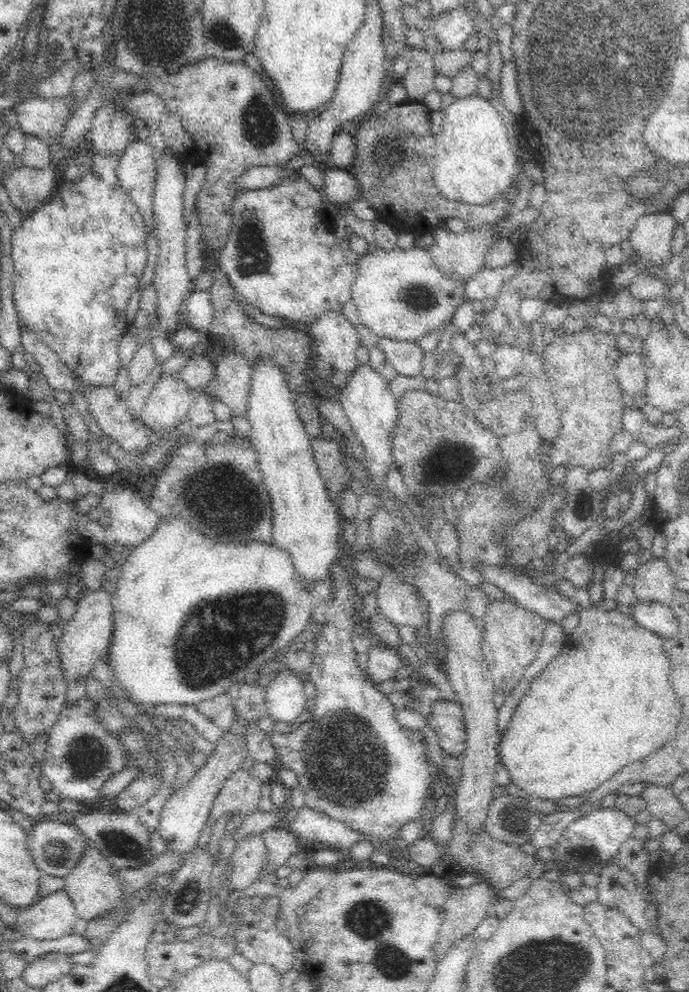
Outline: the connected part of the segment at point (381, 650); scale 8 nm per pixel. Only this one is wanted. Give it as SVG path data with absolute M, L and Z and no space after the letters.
M371 644L366 655L365 672L376 685L384 682L384 680L393 679L398 669L405 666L403 657L385 645Z

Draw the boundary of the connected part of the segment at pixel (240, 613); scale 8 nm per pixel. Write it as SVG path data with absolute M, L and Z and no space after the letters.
M172 519L170 522L160 520L155 533L146 542L130 551L128 560L124 566L121 566L121 571L116 586L111 589L112 640L105 660L117 684L127 693L126 699L139 708L152 708L161 704L197 705L227 693L234 684L249 682L254 678L256 670L268 661L272 661L277 650L288 646L304 630L314 609L312 596L302 591L302 583L296 577L296 571L288 553L278 549L273 542L271 545L256 541L252 544L240 544L236 540L230 540L226 544L218 544L218 542L212 542L210 538L204 538L196 530L192 530L182 519Z

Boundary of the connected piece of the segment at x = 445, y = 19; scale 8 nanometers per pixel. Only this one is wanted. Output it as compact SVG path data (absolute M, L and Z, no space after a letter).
M463 5L431 20L437 41L446 51L464 49L468 38L478 32L474 17Z

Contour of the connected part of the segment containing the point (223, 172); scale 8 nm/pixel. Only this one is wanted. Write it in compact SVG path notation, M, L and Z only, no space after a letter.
M208 56L199 63L185 66L184 70L180 70L180 73L172 74L172 76L165 78L165 82L166 85L164 94L162 95L162 100L164 101L166 112L171 114L174 118L176 118L176 120L179 120L181 125L184 127L184 130L191 135L194 141L196 141L196 144L199 145L199 148L194 150L195 155L197 155L196 160L200 160L207 166L206 181L196 196L197 212L201 214L199 216L199 218L201 218L199 221L201 222L202 240L205 243L204 251L211 250L211 252L217 252L220 251L220 248L225 244L226 236L228 236L228 230L230 230L230 226L232 224L230 206L232 206L232 200L238 195L234 193L234 189L232 189L232 182L234 182L238 176L242 176L242 174L244 174L244 172L246 172L249 168L256 169L257 167L272 167L274 164L282 164L298 154L298 152L302 150L302 147L301 145L296 145L296 141L294 137L292 137L290 124L288 123L288 114L284 112L283 108L278 106L276 98L272 98L272 86L268 86L268 82L264 82L264 78L260 78L260 74L258 74L254 69L250 69L245 60L226 62L225 60Z

